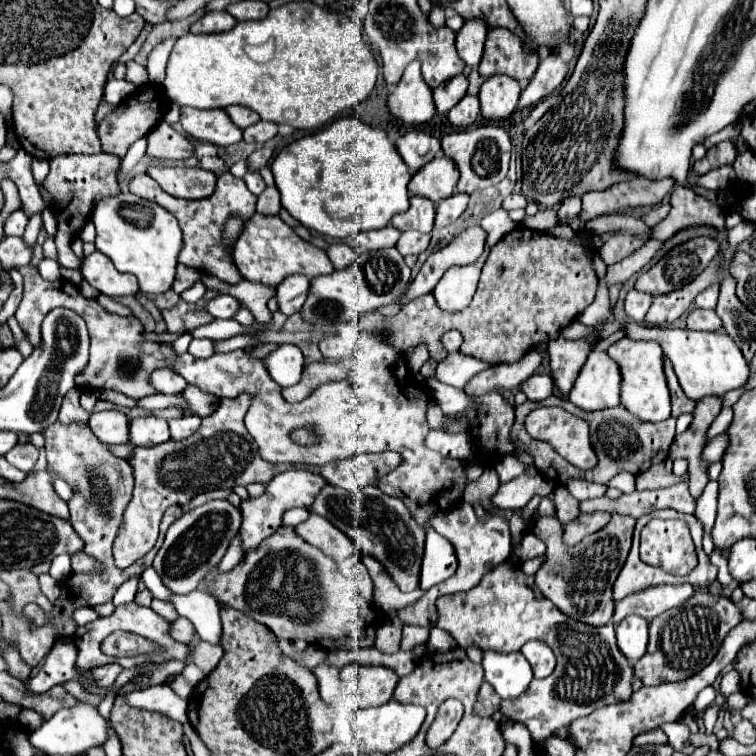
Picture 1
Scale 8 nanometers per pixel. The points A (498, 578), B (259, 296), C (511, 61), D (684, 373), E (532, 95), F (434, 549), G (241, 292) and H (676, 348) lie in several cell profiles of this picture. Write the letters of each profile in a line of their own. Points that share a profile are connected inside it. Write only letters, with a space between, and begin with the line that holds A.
A
B G
C
D H
E
F

